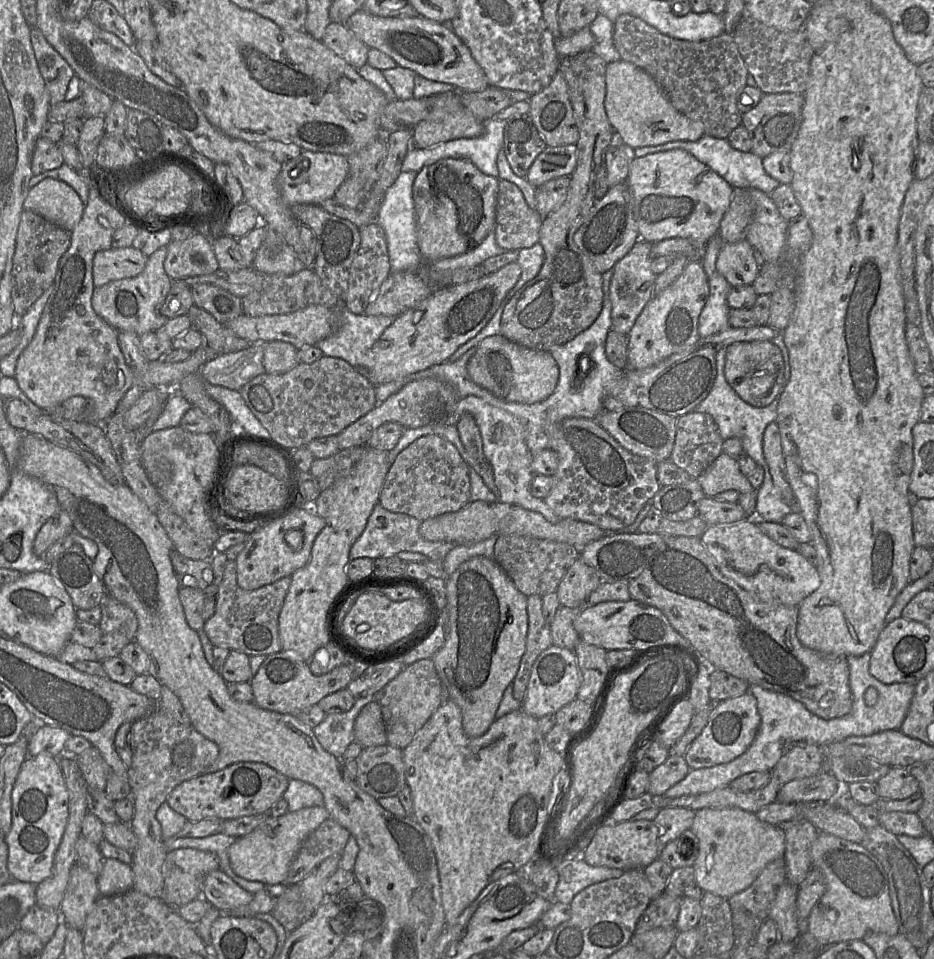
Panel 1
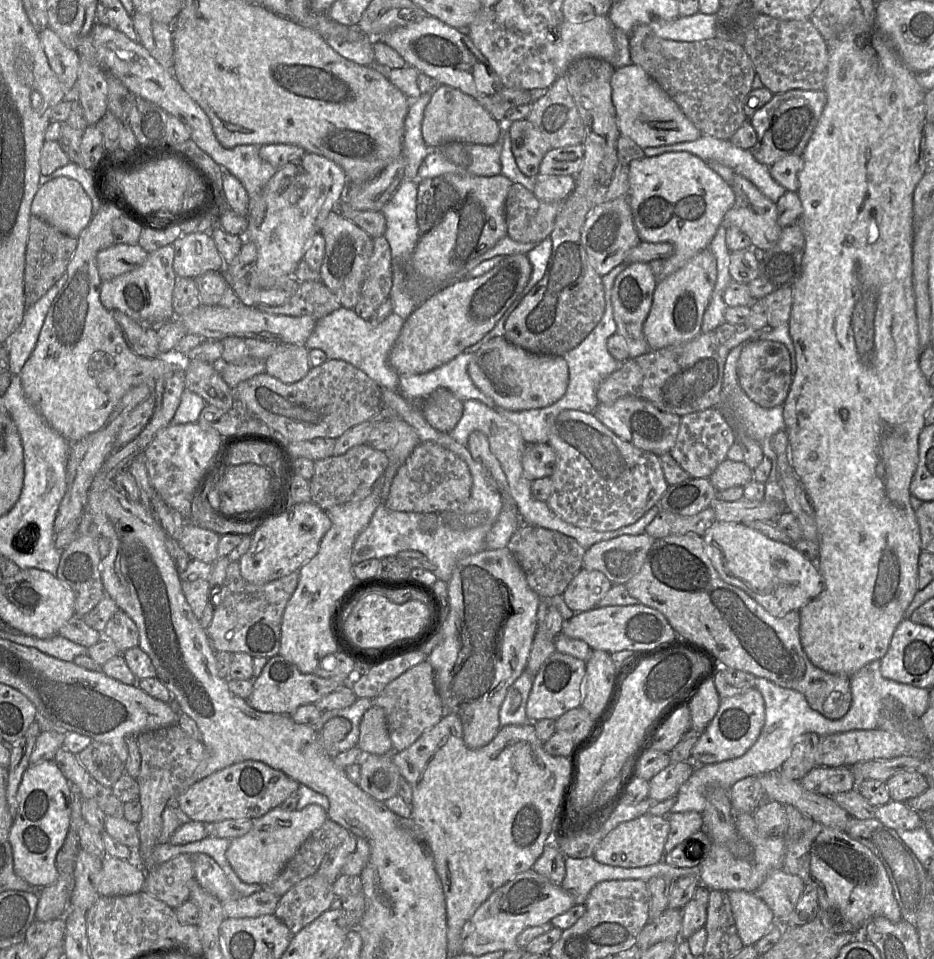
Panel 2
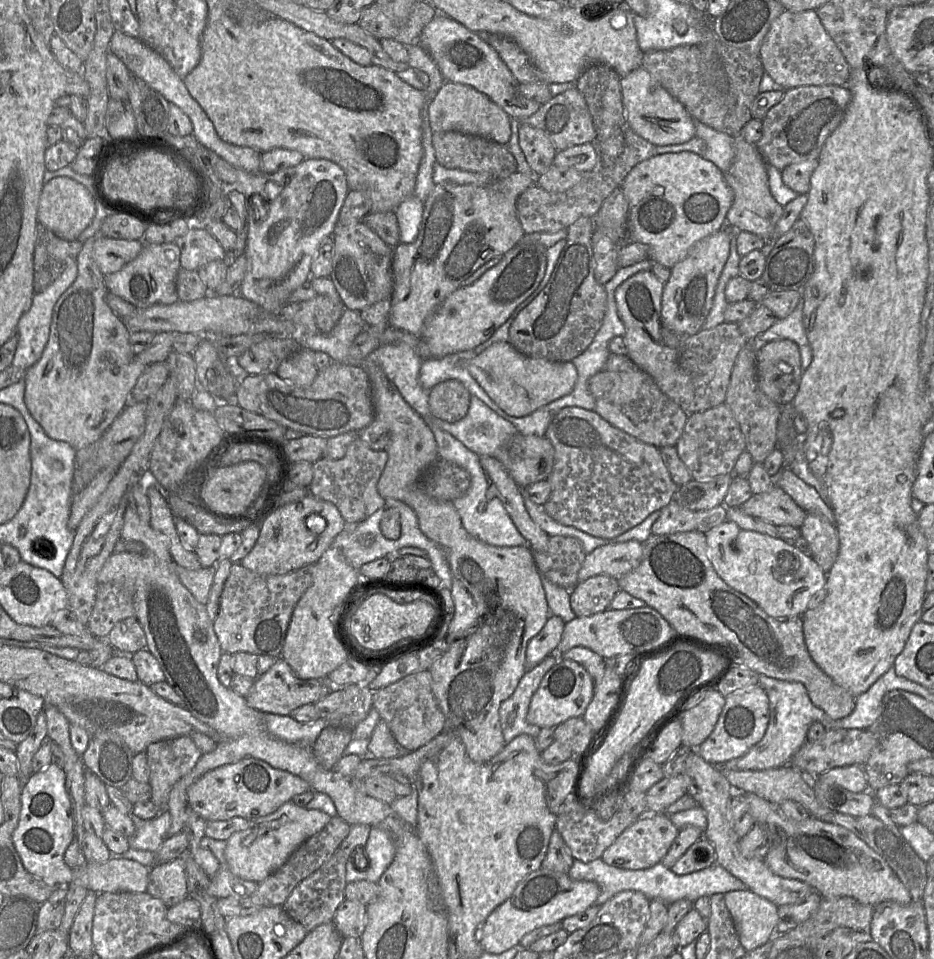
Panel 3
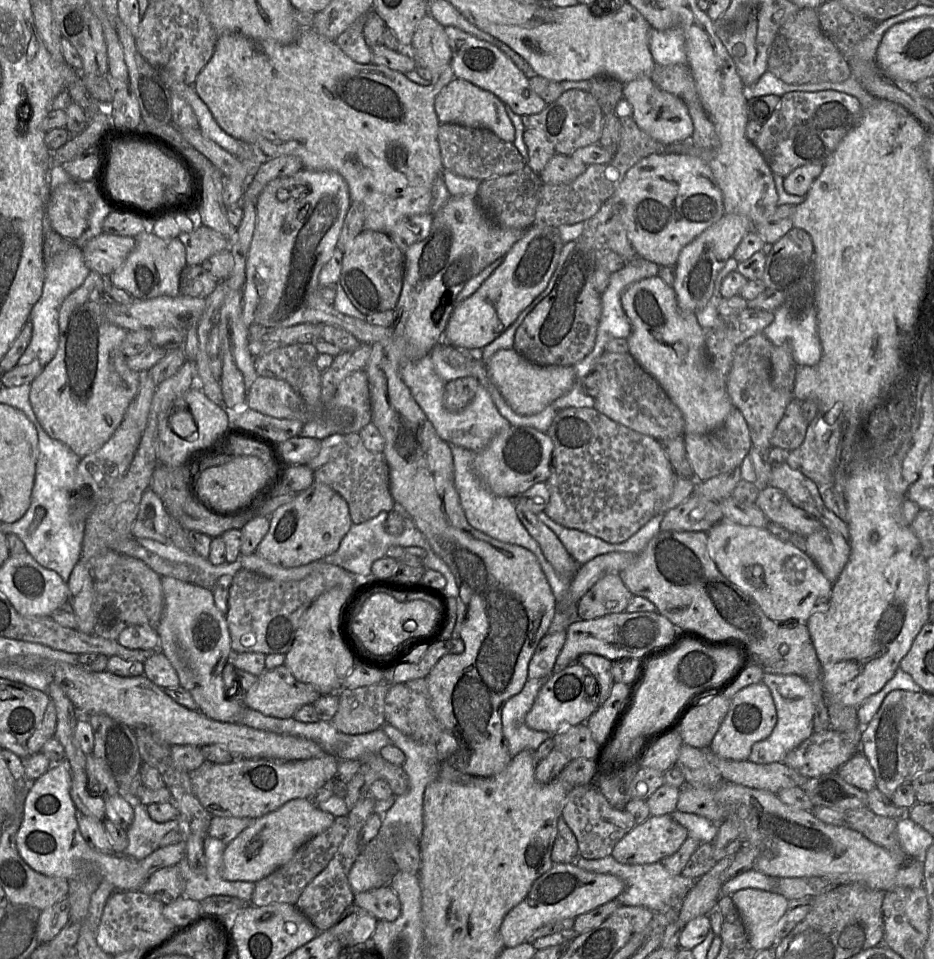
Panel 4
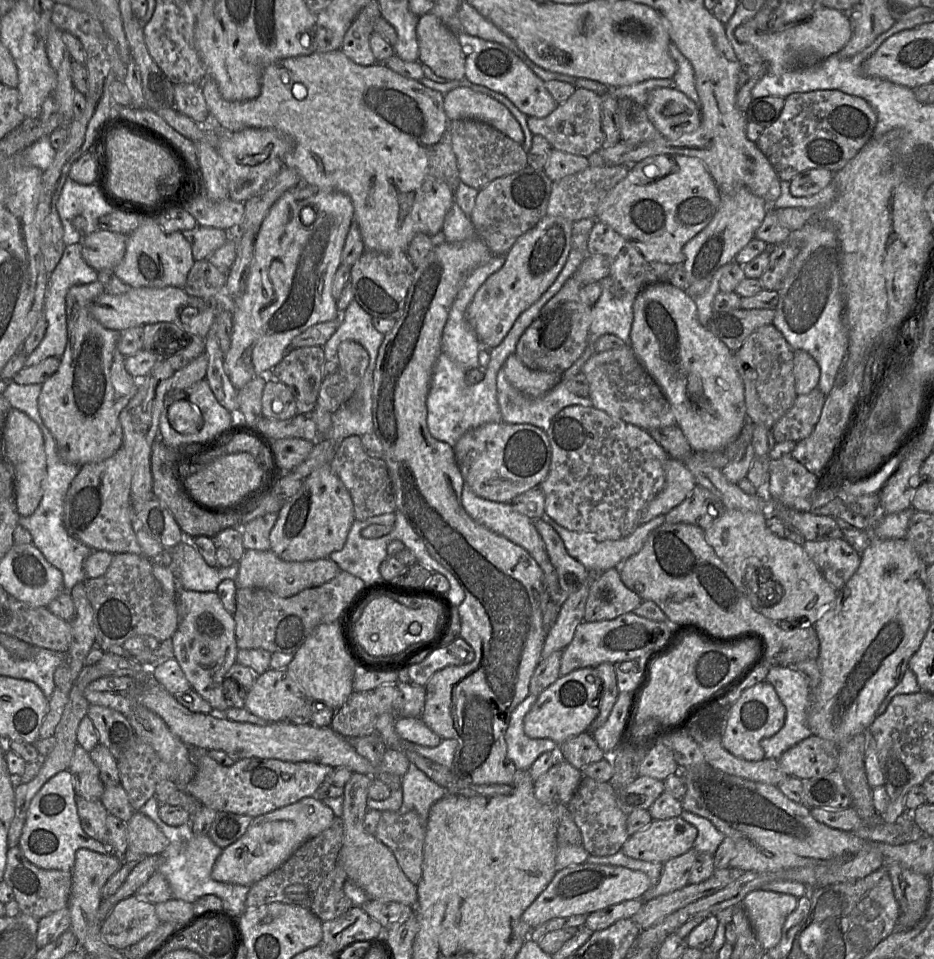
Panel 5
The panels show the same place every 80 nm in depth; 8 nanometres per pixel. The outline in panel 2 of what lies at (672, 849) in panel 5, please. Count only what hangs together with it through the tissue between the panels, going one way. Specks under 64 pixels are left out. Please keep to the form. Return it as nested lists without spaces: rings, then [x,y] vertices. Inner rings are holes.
[[[646,813],[634,820],[621,823],[609,832],[599,843],[592,857],[599,863],[621,868],[645,867],[659,863],[664,857],[664,846],[669,830],[666,817]]]

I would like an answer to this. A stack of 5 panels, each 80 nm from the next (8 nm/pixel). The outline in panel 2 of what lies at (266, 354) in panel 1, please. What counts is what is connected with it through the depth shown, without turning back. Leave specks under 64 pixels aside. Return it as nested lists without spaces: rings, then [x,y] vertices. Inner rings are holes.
[[[279,344],[265,361],[265,372],[283,383],[303,379],[312,368],[306,345]]]

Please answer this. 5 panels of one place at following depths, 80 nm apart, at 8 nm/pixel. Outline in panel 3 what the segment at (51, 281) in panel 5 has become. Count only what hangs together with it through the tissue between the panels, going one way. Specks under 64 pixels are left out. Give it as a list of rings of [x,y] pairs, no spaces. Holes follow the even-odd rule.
[[[72,262],[45,290],[34,294],[28,310],[20,318],[15,335],[18,337],[12,366],[27,369],[42,356],[50,334],[53,308],[60,296],[73,284],[78,274],[77,262]]]

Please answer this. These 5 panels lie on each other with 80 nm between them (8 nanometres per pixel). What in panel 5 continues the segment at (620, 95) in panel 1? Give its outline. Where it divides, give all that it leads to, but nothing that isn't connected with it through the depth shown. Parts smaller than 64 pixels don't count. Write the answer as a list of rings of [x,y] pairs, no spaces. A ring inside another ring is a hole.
[[[677,88],[652,90],[645,105],[651,122],[669,139],[695,131],[702,122],[699,106]]]

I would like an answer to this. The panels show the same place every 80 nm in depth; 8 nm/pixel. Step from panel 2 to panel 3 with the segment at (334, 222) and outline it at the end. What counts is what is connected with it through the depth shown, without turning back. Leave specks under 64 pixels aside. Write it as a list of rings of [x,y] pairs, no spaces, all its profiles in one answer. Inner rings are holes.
[[[362,222],[348,226],[337,223],[331,238],[332,269],[328,278],[333,282],[344,307],[360,312],[377,302],[389,299],[393,291],[393,247]]]

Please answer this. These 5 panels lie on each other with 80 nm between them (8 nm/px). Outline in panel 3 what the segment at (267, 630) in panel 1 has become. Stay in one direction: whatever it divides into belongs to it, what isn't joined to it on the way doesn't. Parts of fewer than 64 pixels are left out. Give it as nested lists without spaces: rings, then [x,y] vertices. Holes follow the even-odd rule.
[[[232,563],[220,598],[220,609],[213,628],[225,653],[238,652],[281,657],[287,629],[294,608],[313,580],[313,564],[286,574],[268,575],[252,572]]]

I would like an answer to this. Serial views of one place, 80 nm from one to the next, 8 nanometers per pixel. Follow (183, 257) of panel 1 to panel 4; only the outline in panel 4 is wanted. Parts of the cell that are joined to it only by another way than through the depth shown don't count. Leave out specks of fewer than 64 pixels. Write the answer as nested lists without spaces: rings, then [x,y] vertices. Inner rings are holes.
[[[203,225],[190,233],[181,233],[178,238],[185,246],[187,265],[201,265],[230,246],[230,241],[221,233]]]

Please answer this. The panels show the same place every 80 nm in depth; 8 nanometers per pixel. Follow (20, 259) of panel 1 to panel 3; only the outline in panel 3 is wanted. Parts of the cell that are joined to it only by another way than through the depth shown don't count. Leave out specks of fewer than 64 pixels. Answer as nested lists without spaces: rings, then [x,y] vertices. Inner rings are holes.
[[[38,223],[33,256],[35,294],[45,290],[72,262],[75,262],[81,248],[80,241],[60,238]]]

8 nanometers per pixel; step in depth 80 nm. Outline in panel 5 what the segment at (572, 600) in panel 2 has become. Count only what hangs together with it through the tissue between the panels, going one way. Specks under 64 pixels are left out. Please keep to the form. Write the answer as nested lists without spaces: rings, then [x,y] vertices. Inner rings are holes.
[[[619,568],[608,569],[595,576],[585,604],[584,621],[614,619],[633,612],[643,599],[625,586]]]

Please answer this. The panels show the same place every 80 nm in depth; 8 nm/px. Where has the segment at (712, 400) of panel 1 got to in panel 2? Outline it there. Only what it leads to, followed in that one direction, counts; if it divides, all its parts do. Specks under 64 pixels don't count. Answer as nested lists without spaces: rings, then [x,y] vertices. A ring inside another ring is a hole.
[[[742,346],[732,349],[727,355],[722,382],[722,401],[727,401],[737,421],[737,427],[743,427],[745,433],[756,440],[762,447],[765,458],[769,458],[772,464],[775,461],[775,453],[771,447],[771,437],[784,428],[783,408],[775,406],[770,409],[763,408],[754,403],[742,390],[736,375],[736,364],[738,363]]]

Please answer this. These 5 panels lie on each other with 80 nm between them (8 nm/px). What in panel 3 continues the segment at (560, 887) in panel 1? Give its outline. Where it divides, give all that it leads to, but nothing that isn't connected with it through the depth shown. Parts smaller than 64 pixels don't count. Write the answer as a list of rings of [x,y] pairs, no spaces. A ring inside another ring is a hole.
[[[601,858],[587,863],[574,859],[568,875],[573,880],[591,881],[599,885],[600,895],[595,905],[602,905],[615,894],[625,890],[639,891],[649,900],[659,899],[667,905],[670,905],[681,899],[694,902],[696,899],[703,896],[710,897],[714,894],[725,894],[729,891],[747,889],[746,885],[740,879],[736,878],[716,863],[697,872],[687,875],[678,875],[665,867],[662,862],[647,869],[626,870],[610,866]]]

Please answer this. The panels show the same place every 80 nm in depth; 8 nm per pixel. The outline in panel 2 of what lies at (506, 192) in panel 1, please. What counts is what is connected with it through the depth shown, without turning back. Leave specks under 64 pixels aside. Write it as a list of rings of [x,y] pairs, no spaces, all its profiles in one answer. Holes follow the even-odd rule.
[[[513,183],[505,201],[507,236],[520,243],[540,243],[550,237],[563,202],[542,202],[534,192]]]

